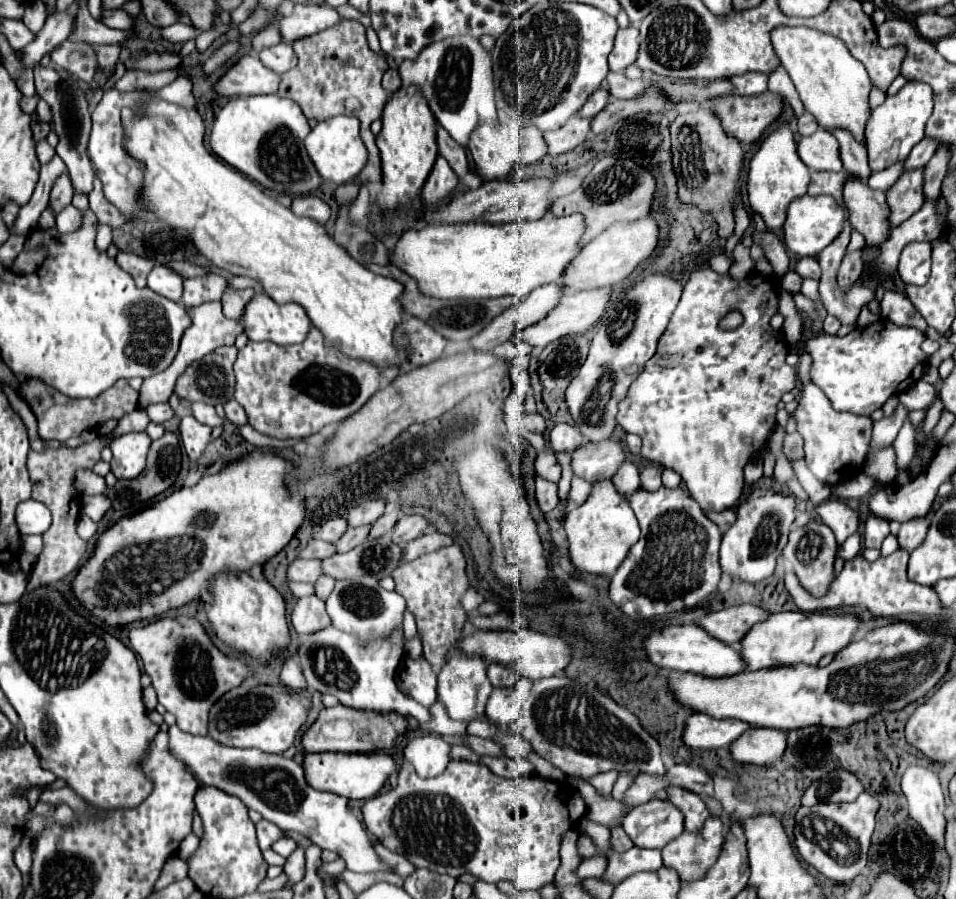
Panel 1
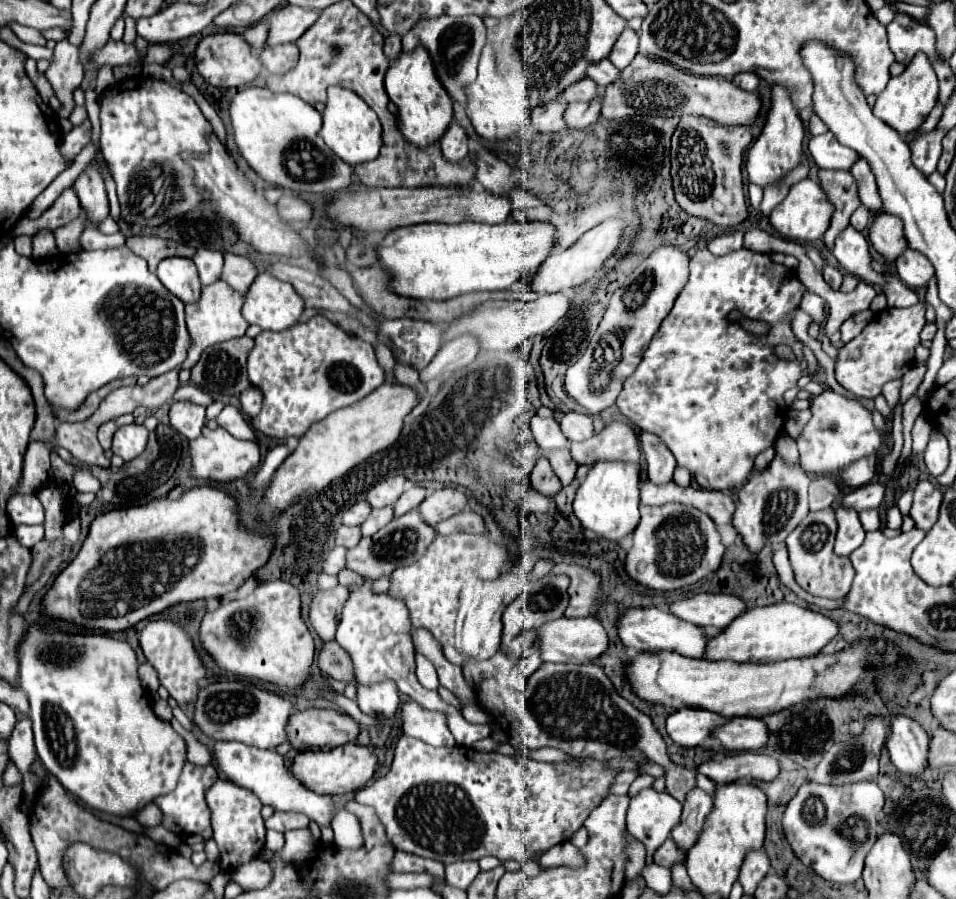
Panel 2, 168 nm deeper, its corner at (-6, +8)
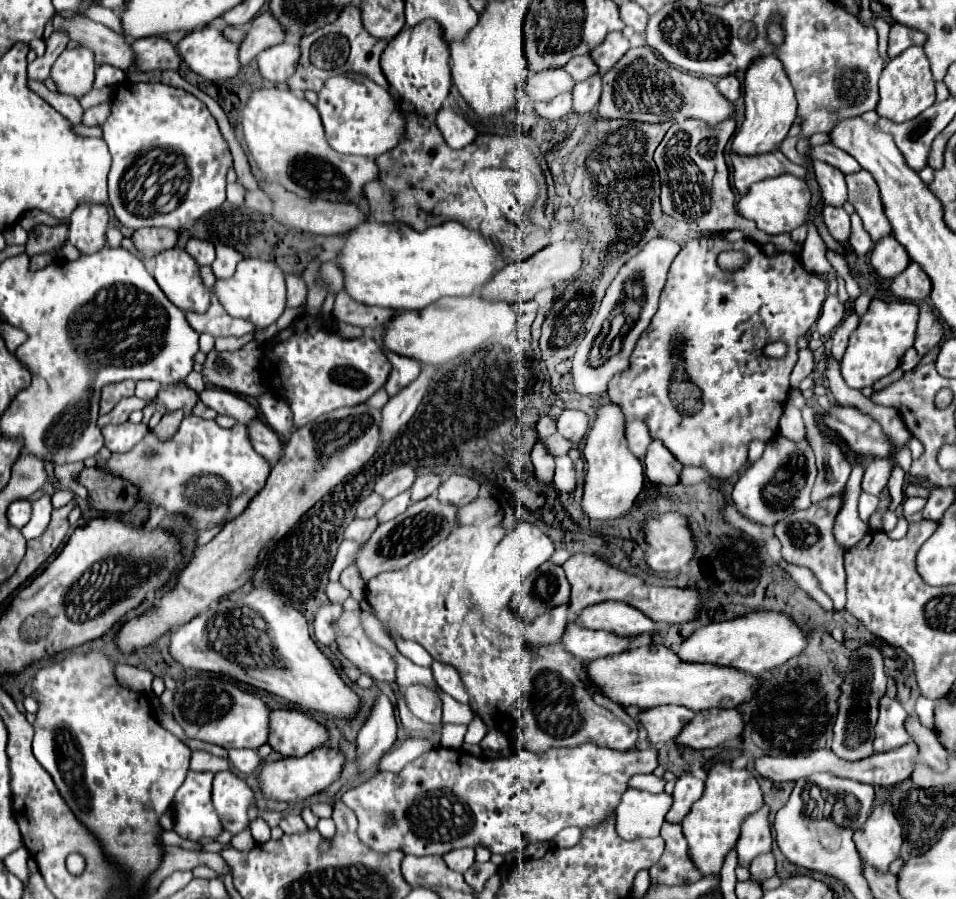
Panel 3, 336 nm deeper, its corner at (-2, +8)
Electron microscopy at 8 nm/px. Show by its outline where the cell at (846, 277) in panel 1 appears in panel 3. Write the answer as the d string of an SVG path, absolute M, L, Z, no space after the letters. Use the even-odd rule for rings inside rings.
M824 204L824 222L830 234L834 236L834 240L844 242L850 238L850 216L846 214L844 208Z

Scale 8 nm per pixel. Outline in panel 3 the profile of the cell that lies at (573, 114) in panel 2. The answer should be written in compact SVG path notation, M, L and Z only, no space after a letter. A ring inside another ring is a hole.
M594 74L588 82L576 82L574 84L574 112L590 112L598 106L600 94L602 94L602 76Z

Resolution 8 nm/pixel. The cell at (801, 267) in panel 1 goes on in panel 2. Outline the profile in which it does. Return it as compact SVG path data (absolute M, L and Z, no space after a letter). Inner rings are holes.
M826 266L826 268L822 270L822 276L824 276L824 280L826 280L834 290L840 288L840 284L842 284L842 272L840 272L840 270L836 270L834 266Z

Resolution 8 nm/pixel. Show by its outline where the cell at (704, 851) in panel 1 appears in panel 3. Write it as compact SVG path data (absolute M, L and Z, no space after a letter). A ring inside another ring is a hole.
M684 772L676 780L674 794L672 794L674 804L668 810L666 820L674 822L674 824L680 824L684 820L684 816L688 814L688 810L692 808L692 804L702 796L702 790L704 790L704 782L698 780L692 772Z

